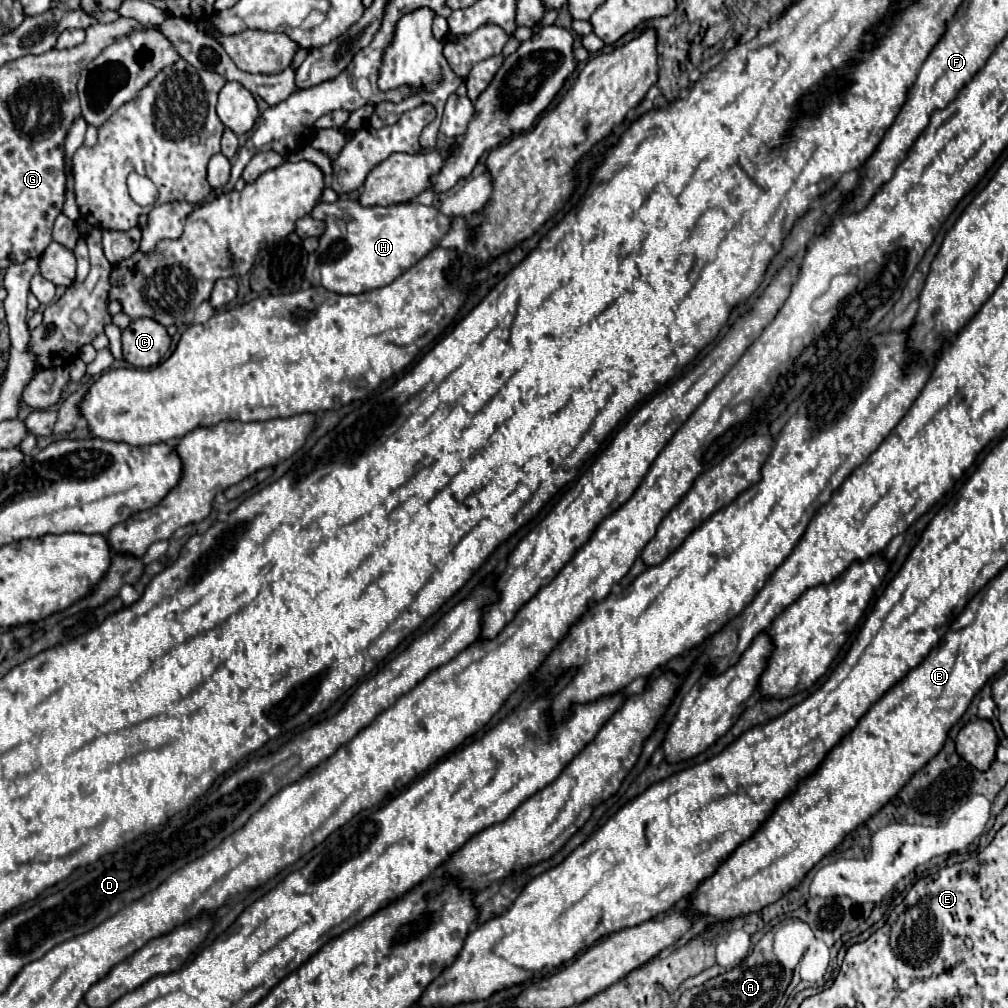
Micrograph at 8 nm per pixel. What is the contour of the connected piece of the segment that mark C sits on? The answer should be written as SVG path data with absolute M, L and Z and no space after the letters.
M132 319L122 331L122 355L138 367L154 367L170 349L170 335L154 319Z

